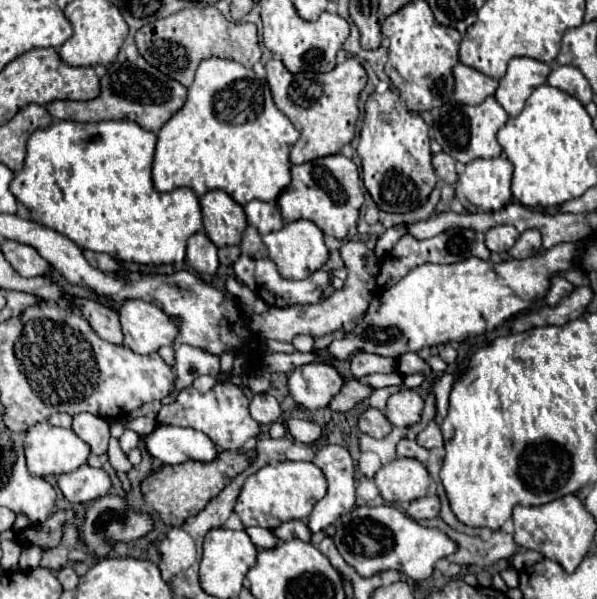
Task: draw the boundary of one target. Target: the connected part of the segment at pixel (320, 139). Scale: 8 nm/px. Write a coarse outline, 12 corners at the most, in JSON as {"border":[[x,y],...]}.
{"border":[[266,64],[276,106],[300,130],[292,164],[352,142],[366,70]]}

